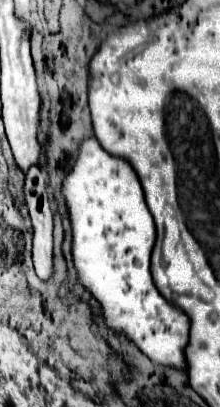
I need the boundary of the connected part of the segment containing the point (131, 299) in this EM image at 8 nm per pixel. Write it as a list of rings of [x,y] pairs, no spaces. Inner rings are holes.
[[[85,137],[77,147],[77,157],[71,165],[71,171],[63,177],[61,193],[71,221],[71,255],[77,271],[77,283],[99,301],[101,317],[107,331],[131,339],[131,343],[153,363],[187,371],[185,349],[189,343],[189,317],[177,305],[167,301],[153,283],[151,253],[157,231],[155,221],[145,203],[141,181],[131,163],[123,157],[107,153],[97,141],[97,137]]]

